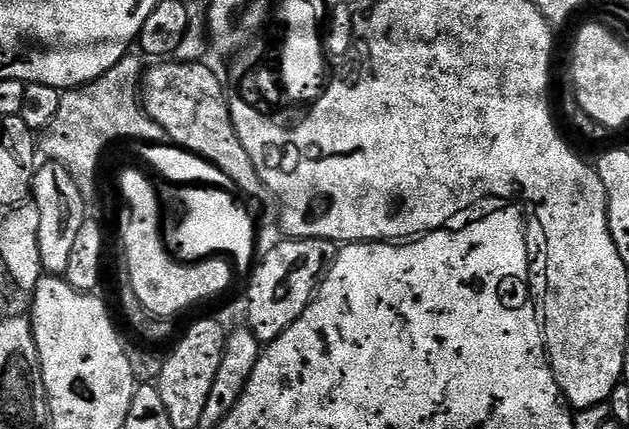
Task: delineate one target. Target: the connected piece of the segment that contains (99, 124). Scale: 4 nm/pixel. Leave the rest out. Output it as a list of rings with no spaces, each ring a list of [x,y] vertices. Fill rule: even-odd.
[[[128,52],[97,80],[66,91],[57,104],[57,116],[53,116],[38,139],[37,146],[42,157],[56,162],[69,172],[87,204],[93,203],[97,195],[97,188],[91,185],[91,178],[100,173],[101,166],[95,157],[107,138],[119,134],[147,138],[160,136],[158,124],[143,110],[140,94],[145,65],[143,66],[144,59],[139,58],[134,58],[134,53]]]

